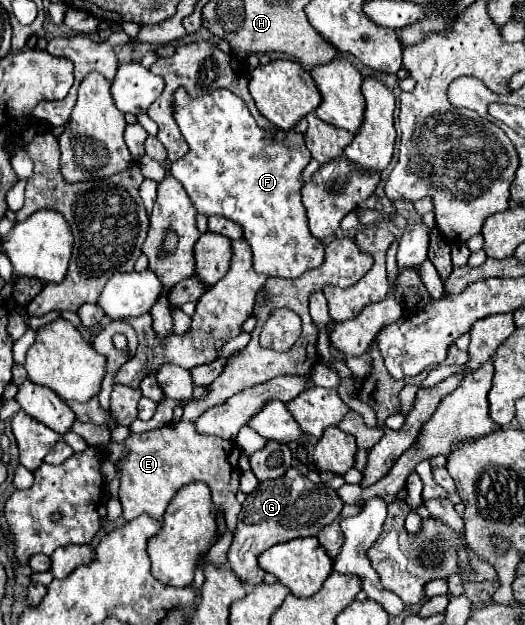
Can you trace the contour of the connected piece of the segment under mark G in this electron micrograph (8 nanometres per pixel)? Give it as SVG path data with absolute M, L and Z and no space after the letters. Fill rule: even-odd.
M290 467L286 475L274 481L260 483L242 503L242 511L238 515L238 527L234 541L228 549L228 563L242 581L258 585L264 579L264 571L258 567L258 555L276 543L284 543L296 537L318 535L324 527L328 527L342 511L344 503L340 495L320 483L312 483L298 469Z

